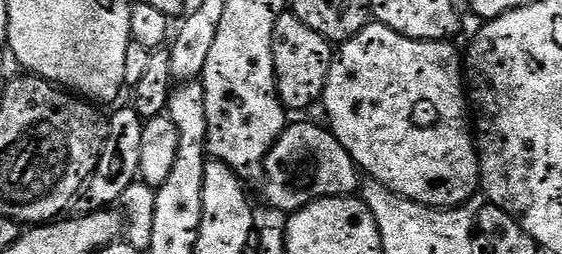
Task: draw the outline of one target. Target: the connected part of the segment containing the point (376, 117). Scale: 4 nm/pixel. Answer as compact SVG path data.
M371 21L366 24L360 33L345 40L333 52L330 60L330 72L326 78L326 88L322 94L321 106L326 106L326 119L328 130L344 145L344 149L354 158L355 163L369 178L382 183L388 189L392 189L397 195L403 195L405 199L411 199L414 203L422 203L425 207L436 207L449 209L469 204L473 197L474 190L477 192L480 187L480 172L478 170L478 148L475 136L472 134L472 127L466 124L468 119L468 95L464 90L464 63L460 58L460 51L454 48L455 44L450 41L424 41L404 37L396 33L396 29L388 29L388 25Z

